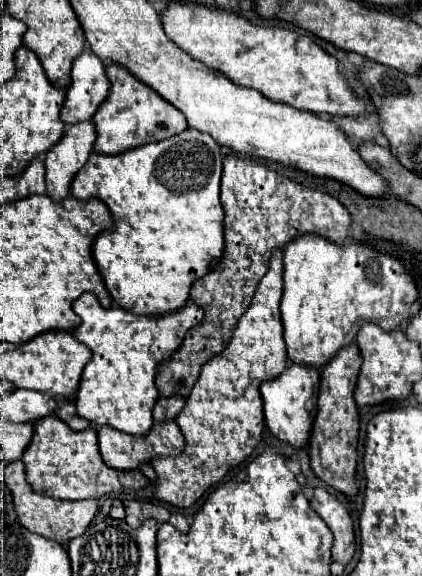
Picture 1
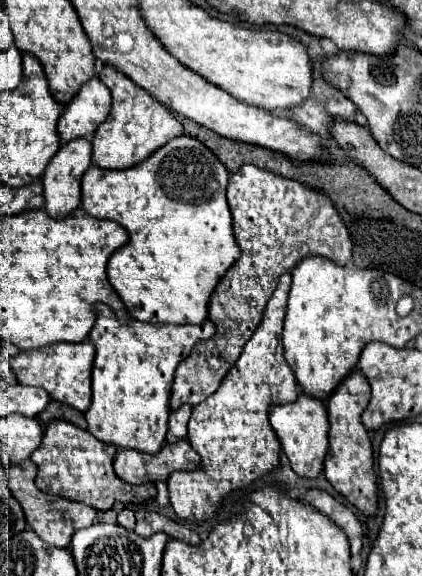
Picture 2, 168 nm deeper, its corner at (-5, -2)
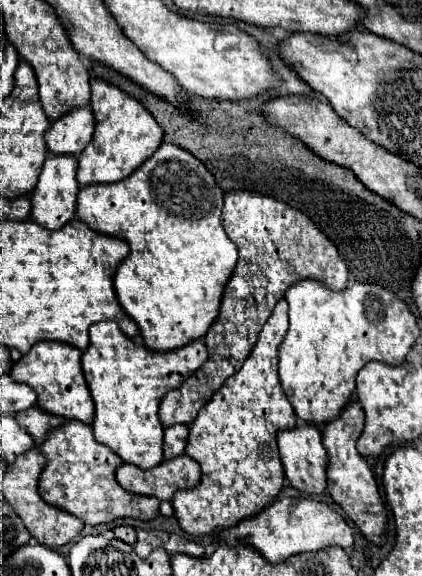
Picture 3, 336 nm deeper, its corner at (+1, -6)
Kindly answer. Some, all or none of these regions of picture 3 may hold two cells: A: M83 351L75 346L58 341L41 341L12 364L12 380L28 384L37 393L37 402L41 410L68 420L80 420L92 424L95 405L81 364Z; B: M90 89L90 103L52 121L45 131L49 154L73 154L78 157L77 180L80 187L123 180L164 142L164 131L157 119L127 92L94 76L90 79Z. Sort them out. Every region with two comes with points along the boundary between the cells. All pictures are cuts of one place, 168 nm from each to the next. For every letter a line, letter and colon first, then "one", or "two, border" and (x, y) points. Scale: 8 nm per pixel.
A: one
B: two, border (90, 103), (94, 130), (87, 145), (78, 157)

